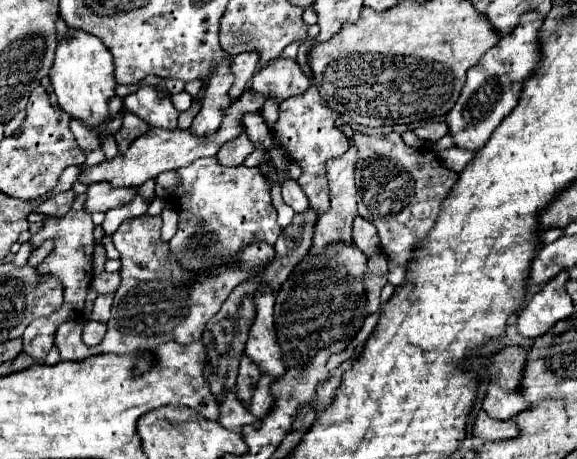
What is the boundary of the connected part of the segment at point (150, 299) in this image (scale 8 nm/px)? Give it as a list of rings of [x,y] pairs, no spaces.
[[[150,214],[130,218],[118,226],[112,240],[120,252],[122,282],[114,294],[108,332],[98,346],[88,348],[84,342],[80,342],[80,322],[64,322],[56,332],[56,346],[62,360],[76,362],[106,352],[124,356],[136,350],[154,350],[170,340],[178,344],[198,342],[206,322],[220,310],[230,292],[240,282],[252,278],[252,270],[244,270],[244,266],[258,268],[274,258],[272,246],[250,246],[248,250],[240,252],[240,266],[228,266],[228,270],[208,274],[208,278],[192,278],[192,274],[184,274],[184,270],[180,270],[180,266],[176,266],[176,262],[168,256],[168,244],[160,242],[160,226],[162,218]]]

